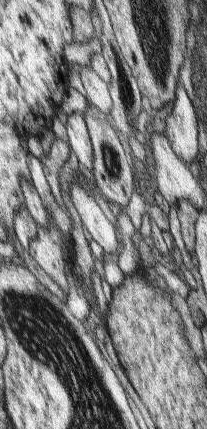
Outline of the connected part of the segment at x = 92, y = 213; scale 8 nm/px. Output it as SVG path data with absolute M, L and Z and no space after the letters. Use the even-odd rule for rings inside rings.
M79 183L71 186L70 194L74 208L77 210L81 222L91 238L106 252L117 252L119 250L118 228L107 218L107 214L97 204L97 200Z

